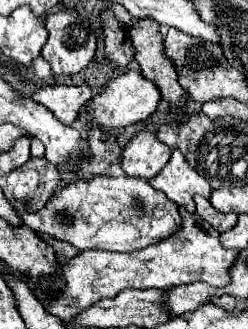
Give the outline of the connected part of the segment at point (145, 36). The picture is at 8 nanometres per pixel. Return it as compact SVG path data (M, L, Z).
M140 19L130 29L130 41L134 47L134 59L140 63L144 79L152 81L162 95L162 101L176 109L178 105L186 105L186 93L180 89L176 81L176 69L166 59L162 49L162 37L158 33L156 21Z

